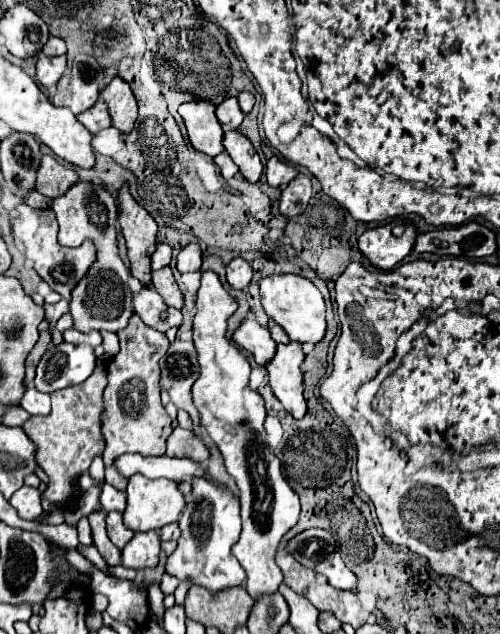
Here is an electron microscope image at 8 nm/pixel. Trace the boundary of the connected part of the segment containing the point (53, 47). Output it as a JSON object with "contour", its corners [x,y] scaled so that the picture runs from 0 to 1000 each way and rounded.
{"contour":[[[100,57],[96,66],[84,76],[84,85],[88,88],[120,88],[120,85],[132,85],[132,66],[124,60]]]}

